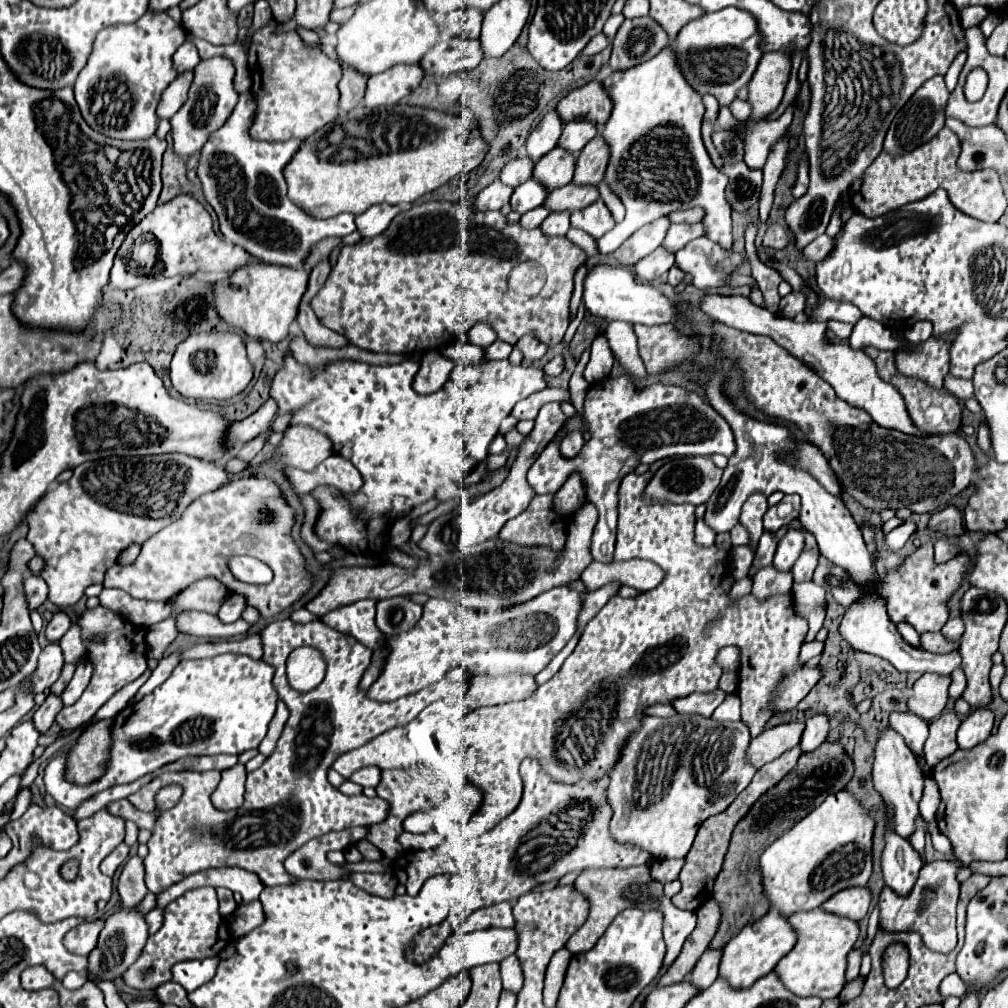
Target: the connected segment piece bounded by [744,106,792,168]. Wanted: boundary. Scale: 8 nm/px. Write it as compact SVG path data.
M792 106L776 120L756 122L748 126L744 132L744 146L746 146L744 162L752 168L762 168L772 146L776 144L778 138L782 138L790 122L792 122Z

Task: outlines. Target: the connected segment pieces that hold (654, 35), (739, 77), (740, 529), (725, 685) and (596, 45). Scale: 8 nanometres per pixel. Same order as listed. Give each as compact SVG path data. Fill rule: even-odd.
M650 16L624 20L624 24L620 26L614 38L610 68L626 70L630 66L636 66L656 56L668 44L670 44L668 34Z
M724 8L690 20L674 38L670 50L676 54L678 66L688 84L698 94L716 96L722 106L728 106L736 98L736 92L748 84L762 56L760 32L754 16L738 8Z
M740 523L730 531L730 536L733 547L750 542L748 531Z
M723 672L718 688L726 692L726 694L731 694L736 692L738 688L738 673L737 672Z
M598 34L598 36L594 36L594 38L586 44L586 48L582 50L582 56L598 54L598 52L602 52L606 46L608 46L608 38L606 38L604 34Z

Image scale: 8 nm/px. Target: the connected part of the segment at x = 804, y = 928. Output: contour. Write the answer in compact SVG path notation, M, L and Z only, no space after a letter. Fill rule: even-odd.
M822 908L810 912L796 912L788 918L792 928L796 928L798 942L792 952L776 964L774 972L780 976L780 982L796 996L818 996L822 1000L836 998L846 982L846 956L858 940L858 924L842 916L824 912Z

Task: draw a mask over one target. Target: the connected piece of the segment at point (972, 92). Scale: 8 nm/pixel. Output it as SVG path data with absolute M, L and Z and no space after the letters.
M976 68L969 73L964 86L964 94L968 101L980 100L987 88L988 76L982 68Z

